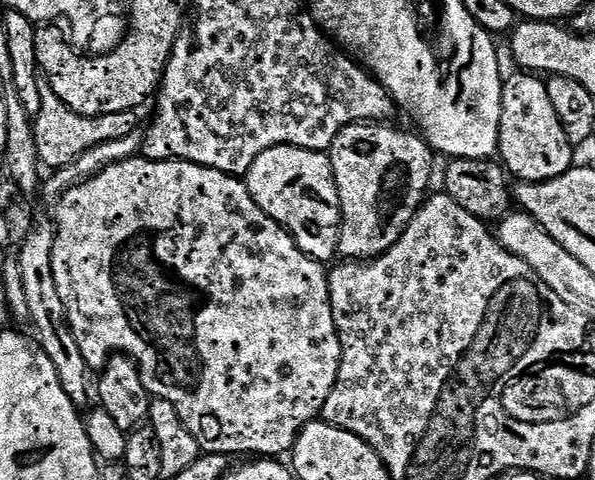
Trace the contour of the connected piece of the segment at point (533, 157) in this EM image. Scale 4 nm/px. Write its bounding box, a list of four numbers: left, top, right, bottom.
[497,71,575,182]

